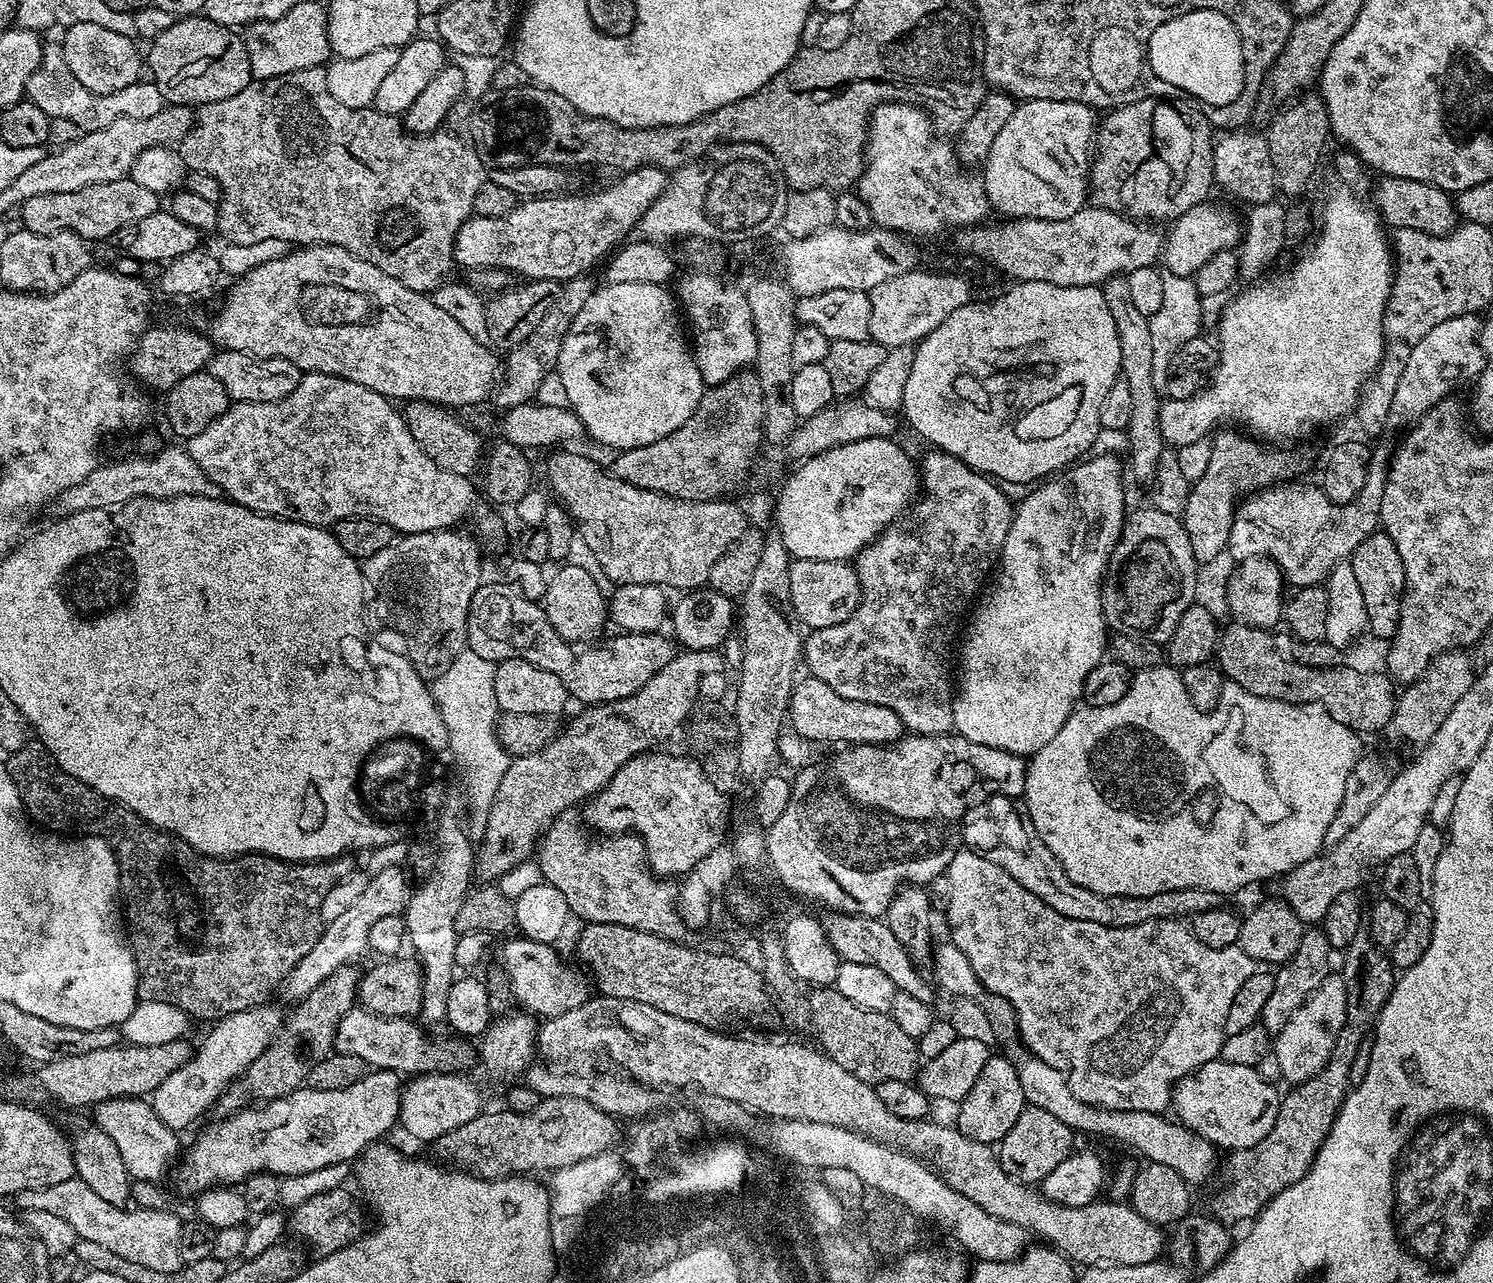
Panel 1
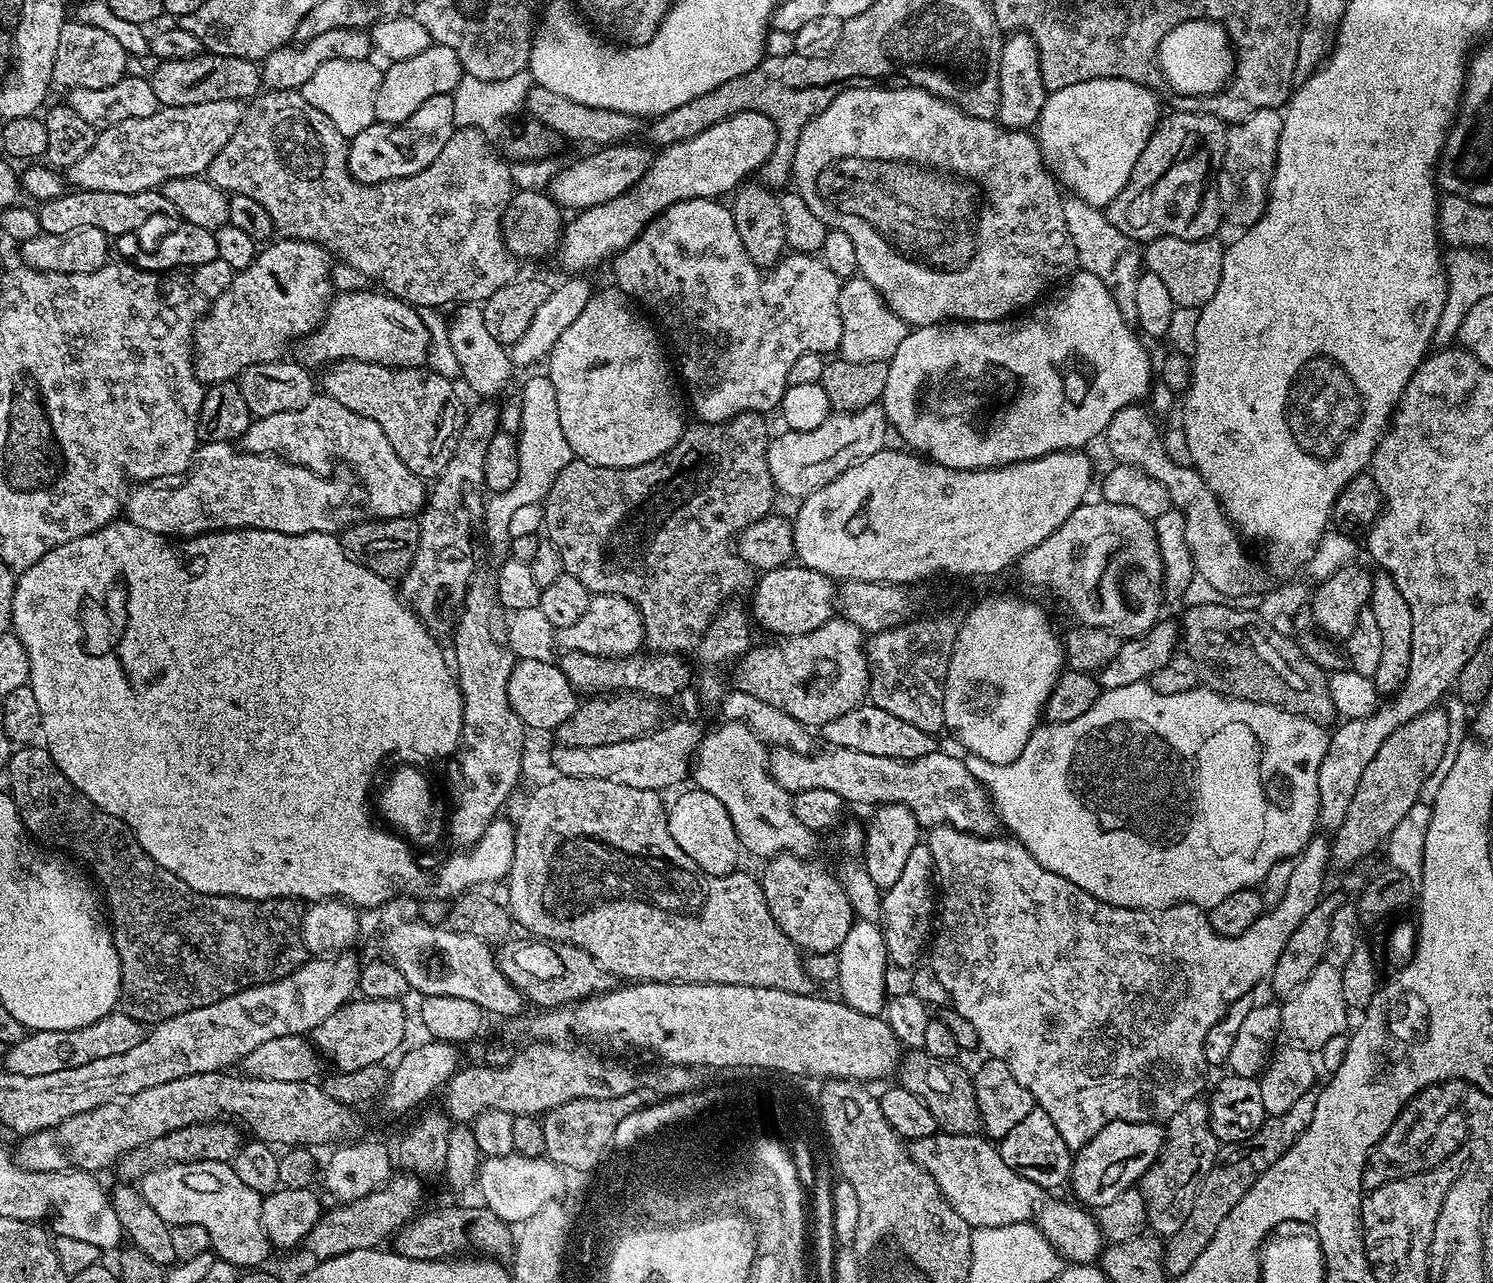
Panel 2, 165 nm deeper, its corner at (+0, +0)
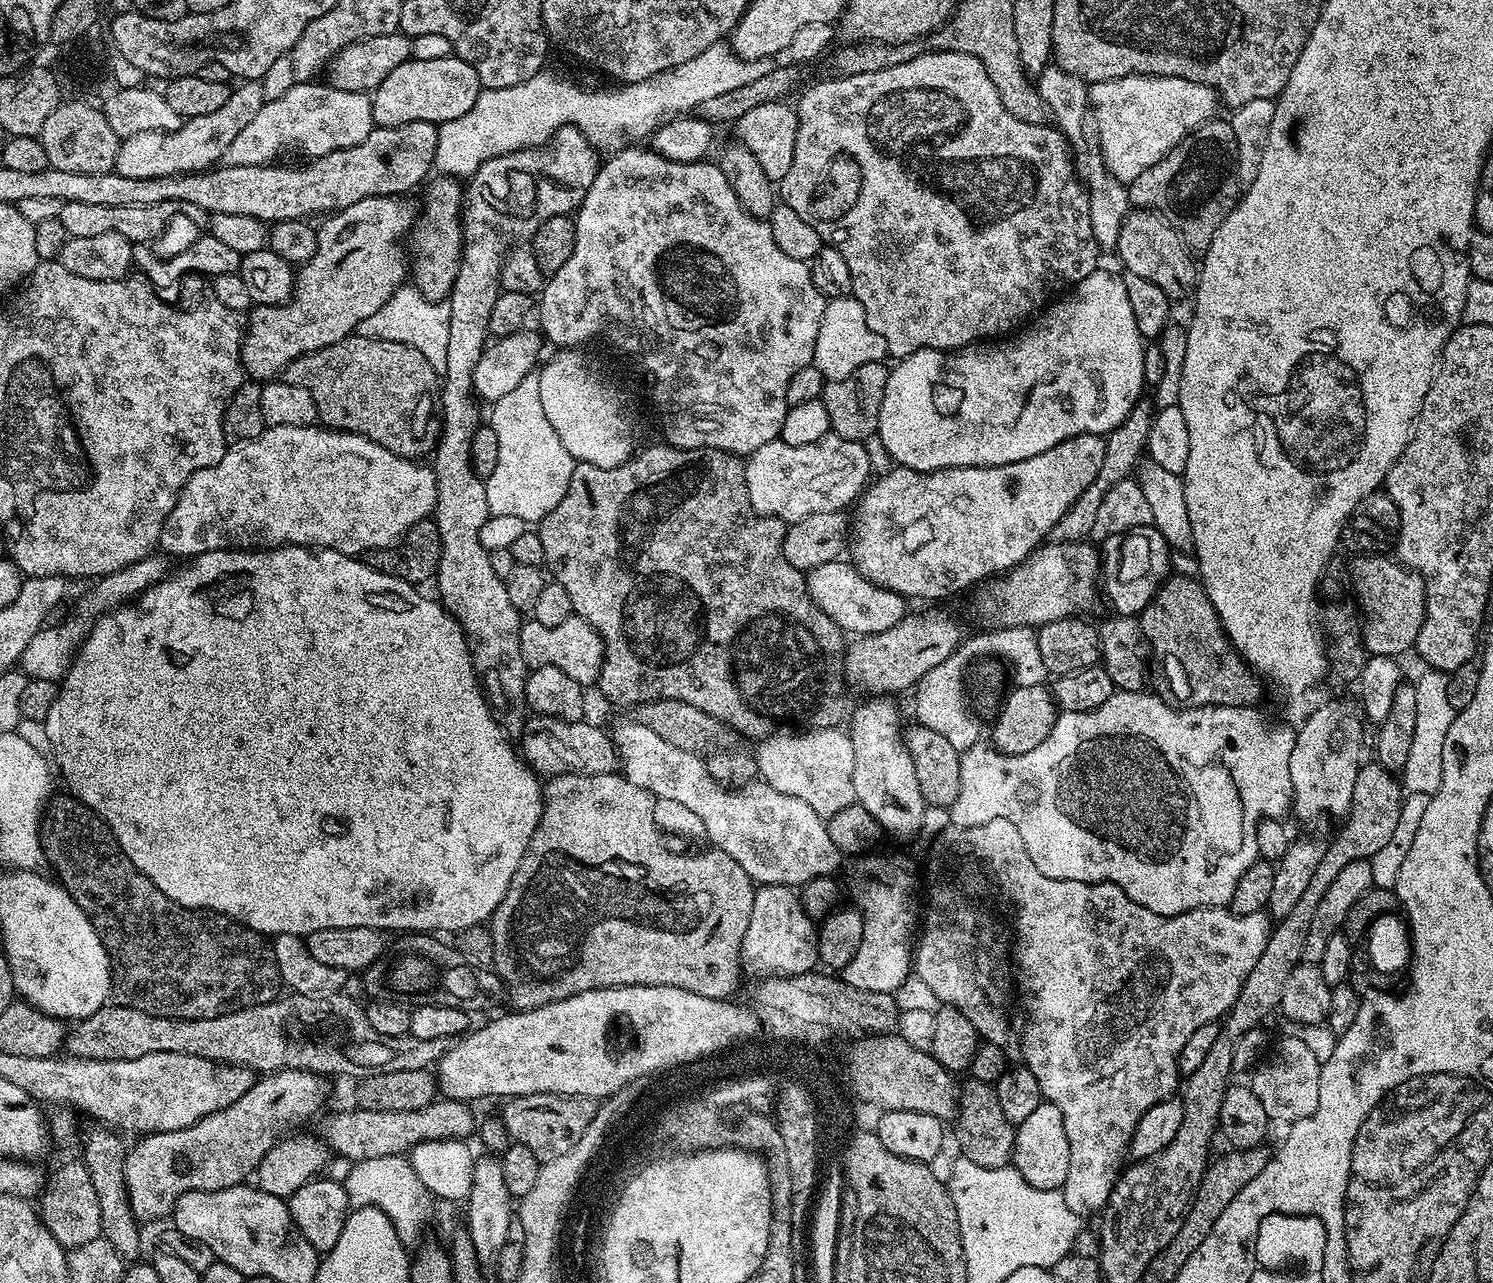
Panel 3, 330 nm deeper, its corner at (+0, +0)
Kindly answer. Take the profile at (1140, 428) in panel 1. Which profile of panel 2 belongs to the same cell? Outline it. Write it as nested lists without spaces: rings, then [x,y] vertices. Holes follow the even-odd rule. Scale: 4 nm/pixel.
[[[1069,195],[1064,200],[1064,213],[1066,230],[1070,230],[1070,238],[1074,242],[1077,265],[1102,281],[1102,286],[1106,286],[1106,290],[1112,292],[1114,302],[1118,302],[1122,318],[1126,318],[1128,324],[1135,325],[1138,318],[1136,290],[1142,271],[1141,245],[1135,240],[1126,238],[1126,234],[1122,234],[1118,226],[1111,224],[1101,209],[1082,202],[1077,196]]]

